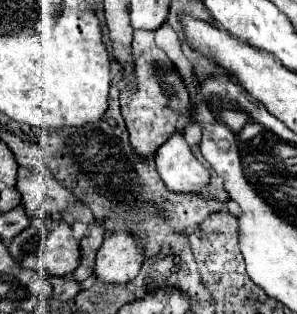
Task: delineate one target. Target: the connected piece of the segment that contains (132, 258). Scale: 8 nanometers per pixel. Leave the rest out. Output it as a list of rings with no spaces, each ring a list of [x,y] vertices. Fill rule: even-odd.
[[[114,232],[104,238],[96,254],[94,278],[106,284],[126,284],[136,278],[142,266],[142,254],[126,232]]]

